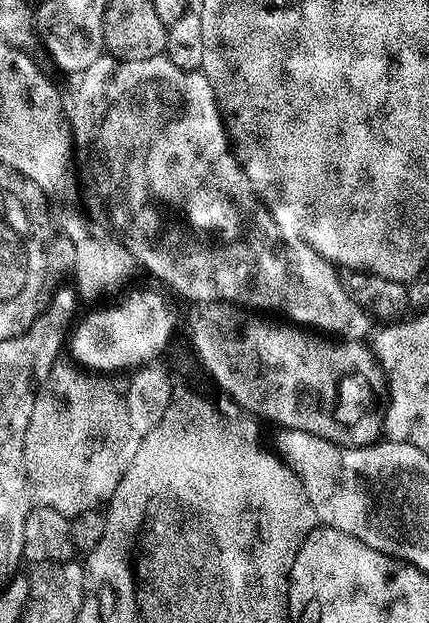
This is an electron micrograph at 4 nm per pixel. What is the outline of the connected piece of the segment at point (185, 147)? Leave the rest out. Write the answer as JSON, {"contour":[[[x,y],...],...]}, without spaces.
{"contour":[[[105,53],[81,72],[76,83],[77,92],[73,95],[73,108],[68,108],[67,111],[67,126],[71,132],[71,151],[75,156],[75,171],[79,176],[79,195],[85,198],[84,210],[94,220],[104,224],[132,253],[134,260],[140,266],[142,263],[162,283],[162,285],[160,284],[162,288],[170,287],[175,294],[190,299],[190,304],[193,305],[202,303],[236,304],[242,309],[252,309],[257,313],[281,311],[280,318],[282,320],[300,325],[305,329],[312,329],[326,337],[340,337],[345,341],[361,341],[366,338],[365,334],[367,334],[366,336],[370,334],[370,316],[364,310],[357,311],[356,305],[349,300],[340,283],[341,279],[337,276],[340,275],[338,268],[327,262],[319,253],[315,253],[307,244],[300,241],[293,242],[286,238],[275,225],[269,211],[257,209],[254,215],[249,215],[249,199],[251,200],[249,183],[245,179],[245,174],[241,172],[241,164],[237,162],[237,157],[231,150],[231,140],[225,129],[225,121],[221,118],[221,109],[213,93],[213,86],[210,85],[201,70],[179,69],[164,53],[143,61],[123,61],[114,59],[112,55]]]}

